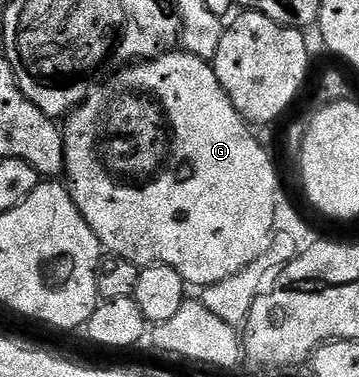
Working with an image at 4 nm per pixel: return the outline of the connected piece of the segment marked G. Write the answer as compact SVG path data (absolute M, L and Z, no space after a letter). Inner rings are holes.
M172 51L150 61L132 63L108 77L111 78L104 85L96 84L91 94L67 114L67 126L64 124L61 129L65 147L65 184L71 191L73 203L77 203L77 211L85 223L89 223L93 235L97 235L100 246L108 254L129 259L129 263L140 267L173 267L173 271L177 271L191 287L221 283L221 279L229 279L229 275L249 267L257 255L268 249L276 232L275 208L281 201L279 177L268 150L257 143L252 126L233 107L229 95L225 95L214 68L189 52ZM123 83L135 83L161 95L177 135L173 159L163 161L161 179L145 189L133 191L127 187L115 189L105 171L101 171L95 153L89 151L93 147L97 123L101 123L101 135L115 131L121 125L123 115L115 111L117 107L107 107L107 97L115 91L123 91Z

